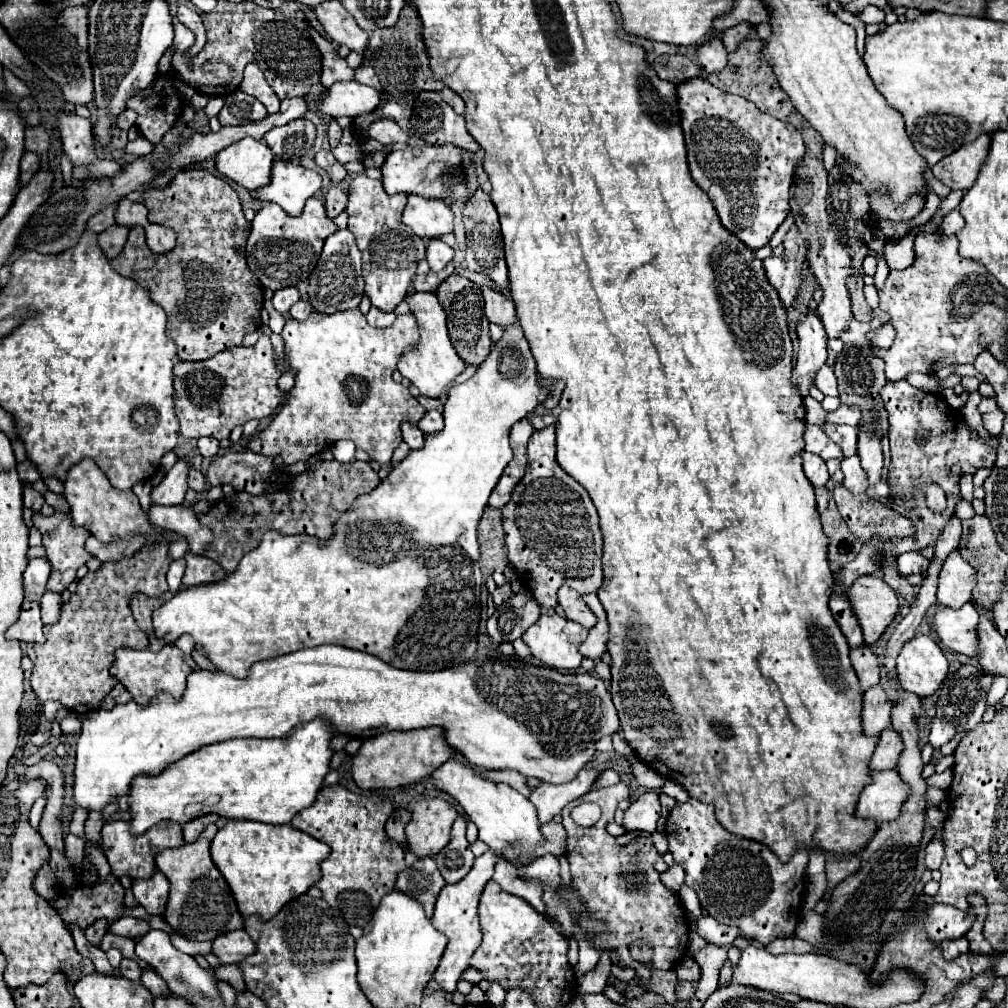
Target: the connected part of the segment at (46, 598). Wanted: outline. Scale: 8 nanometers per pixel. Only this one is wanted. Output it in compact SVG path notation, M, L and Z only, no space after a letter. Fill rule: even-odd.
M47 590L47 592L43 594L43 600L41 600L41 616L43 616L43 622L45 622L45 624L57 622L59 612L61 612L61 606L63 606L61 594Z

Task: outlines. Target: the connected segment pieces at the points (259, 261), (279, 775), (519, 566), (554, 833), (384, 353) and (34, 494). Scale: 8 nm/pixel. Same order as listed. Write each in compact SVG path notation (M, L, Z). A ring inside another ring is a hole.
M309 198L309 202L305 202L305 208L299 216L289 216L281 210L281 206L275 204L263 204L263 208L255 214L253 224L251 224L251 234L247 238L247 264L249 270L259 278L259 282L265 288L271 288L273 292L279 288L287 288L287 286L297 286L301 280L307 280L311 270L315 268L323 242L327 240L327 236L331 236L337 230L337 226L333 224L333 220L327 218L325 214L325 206L321 200L317 198Z
M317 718L299 724L285 738L233 738L203 746L157 774L157 778L135 778L127 794L131 834L141 836L161 822L187 824L195 816L205 814L219 814L229 820L289 824L297 812L315 802L323 786L333 756L329 748L331 736L331 726Z
M555 424L537 430L529 438L527 472L501 512L509 562L521 584L533 594L543 610L557 606L557 590L561 586L569 586L581 594L601 588L603 540L597 524L597 510L587 490L565 474L555 460Z
M547 822L541 826L541 834L545 838L545 844L541 846L541 850L537 850L537 854L553 854L553 856L563 856L565 854L565 828L563 824L557 822Z
M359 308L331 316L311 312L311 316L303 322L289 318L283 326L281 336L285 340L285 354L295 376L295 386L291 388L289 398L279 414L275 414L273 420L259 432L259 438L263 442L261 454L281 456L289 466L299 460L309 460L313 454L329 450L339 440L353 440L357 448L363 448L371 456L371 460L387 464L401 442L401 422L407 420L411 424L417 424L425 414L417 398L409 394L409 388L393 380L393 372L397 370L397 360L401 358L403 350L419 340L415 316L409 312L397 316L393 326L389 328L373 328L367 324Z
M25 484L25 486L27 486L27 488L23 490L23 504L25 504L25 508L31 508L33 512L39 512L41 506L45 504L43 496L41 496L37 490L29 488L29 484Z

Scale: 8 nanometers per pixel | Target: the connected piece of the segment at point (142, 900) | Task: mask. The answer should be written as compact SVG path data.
M157 870L149 880L133 880L133 894L149 916L163 916L169 900L169 880Z

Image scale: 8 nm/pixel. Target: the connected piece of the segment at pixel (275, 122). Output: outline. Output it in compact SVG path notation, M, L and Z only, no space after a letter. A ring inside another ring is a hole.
M285 98L281 102L281 110L277 114L269 114L265 120L245 124L245 126L223 126L219 132L201 134L189 126L183 126L183 122L177 122L177 126L173 126L173 130L169 130L169 134L165 134L165 138L161 138L161 142L153 148L151 154L137 158L131 164L125 164L115 176L101 178L101 180L85 180L81 188L63 186L61 190L51 194L49 200L45 204L41 204L33 212L29 222L23 226L23 230L19 234L17 248L37 250L41 254L59 254L61 250L69 250L81 238L83 228L85 228L87 220L91 218L91 214L101 212L103 206L117 204L121 198L125 198L133 190L145 192L151 188L165 188L183 168L215 156L219 150L227 148L229 144L233 144L245 136L253 136L255 140L261 140L265 136L265 132L269 132L271 128L287 124L297 118L303 118L305 112L307 112L307 104L303 98Z

